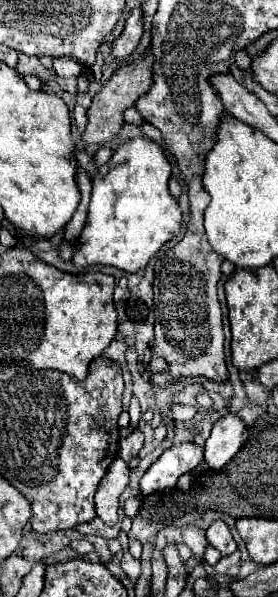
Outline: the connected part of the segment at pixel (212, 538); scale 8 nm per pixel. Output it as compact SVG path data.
M215 520L209 528L207 528L207 540L213 548L217 548L223 556L229 556L237 550L237 544L227 528L227 524L223 520Z

